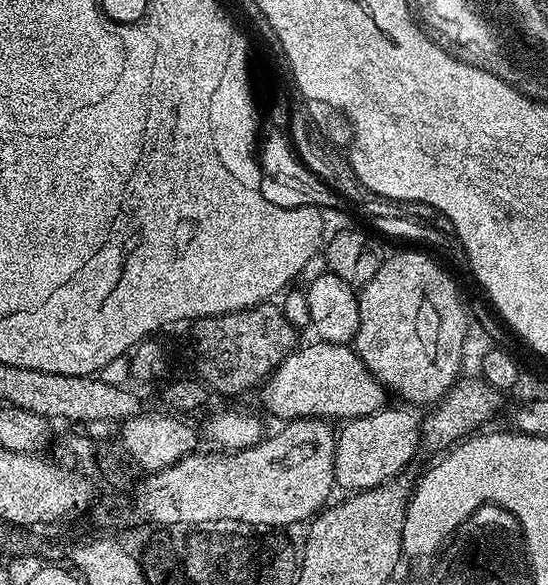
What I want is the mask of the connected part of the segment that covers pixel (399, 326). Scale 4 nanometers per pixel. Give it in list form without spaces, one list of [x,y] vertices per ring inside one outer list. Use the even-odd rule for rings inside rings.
[[[393,253],[387,256],[386,261],[380,267],[380,271],[376,271],[376,275],[372,275],[372,279],[366,285],[361,286],[358,293],[358,306],[360,307],[360,327],[356,331],[352,342],[352,348],[357,353],[358,358],[364,363],[364,367],[368,367],[368,371],[372,371],[372,375],[383,385],[391,394],[394,393],[398,397],[403,397],[405,404],[410,407],[414,405],[426,405],[425,407],[433,407],[441,401],[444,394],[454,386],[460,374],[463,372],[462,352],[464,351],[465,333],[468,331],[468,325],[472,321],[471,315],[466,314],[466,305],[462,302],[462,293],[458,290],[458,285],[429,257],[426,253]]]

